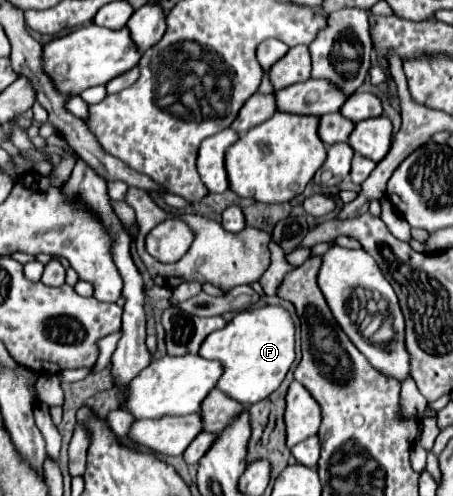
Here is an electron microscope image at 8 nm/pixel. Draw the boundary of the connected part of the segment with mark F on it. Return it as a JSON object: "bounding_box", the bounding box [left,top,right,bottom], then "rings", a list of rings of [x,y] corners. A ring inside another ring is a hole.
{"bounding_box":[198,307,294,405],"rings":[[[252,307],[240,311],[224,329],[210,333],[198,353],[204,359],[222,363],[224,373],[216,389],[242,405],[252,405],[268,397],[284,381],[294,361],[294,323],[282,307]]]}

